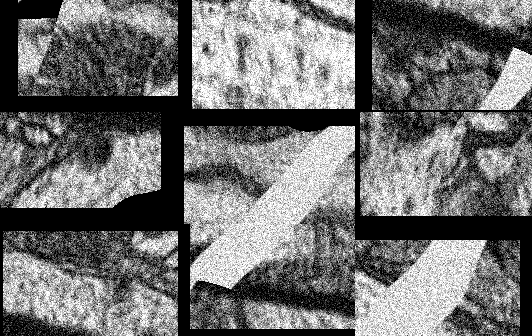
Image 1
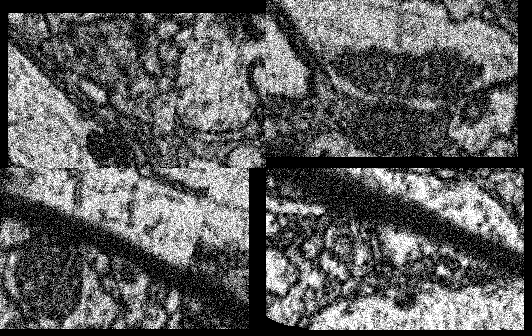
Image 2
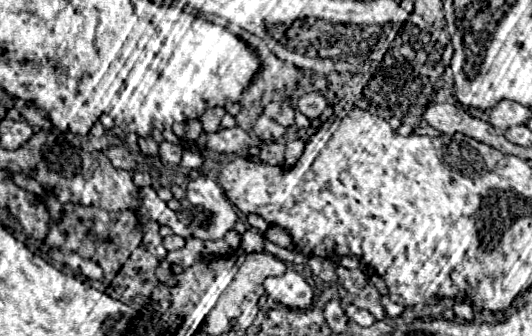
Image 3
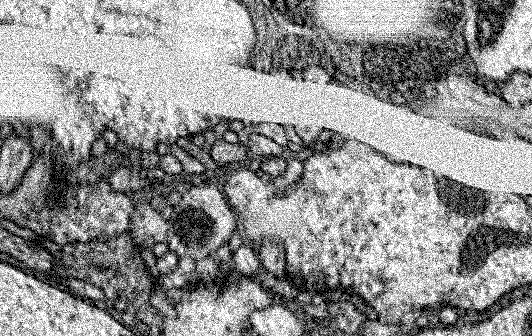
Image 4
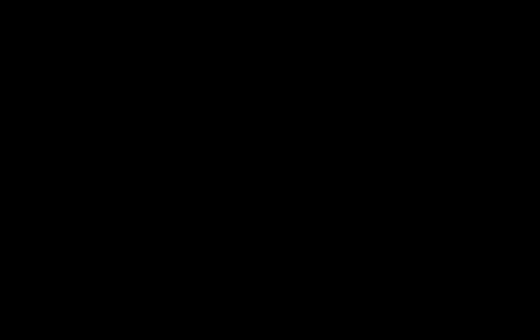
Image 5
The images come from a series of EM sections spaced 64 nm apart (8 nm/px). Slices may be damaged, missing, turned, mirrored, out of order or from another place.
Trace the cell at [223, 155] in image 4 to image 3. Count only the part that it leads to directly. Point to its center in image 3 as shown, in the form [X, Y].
[233, 140]

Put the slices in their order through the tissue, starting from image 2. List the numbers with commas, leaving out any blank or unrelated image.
2, 1, 3, 4

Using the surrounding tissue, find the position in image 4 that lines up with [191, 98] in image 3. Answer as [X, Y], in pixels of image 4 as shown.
[195, 117]

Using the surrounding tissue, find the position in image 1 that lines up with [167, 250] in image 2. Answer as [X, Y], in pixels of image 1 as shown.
[344, 102]

